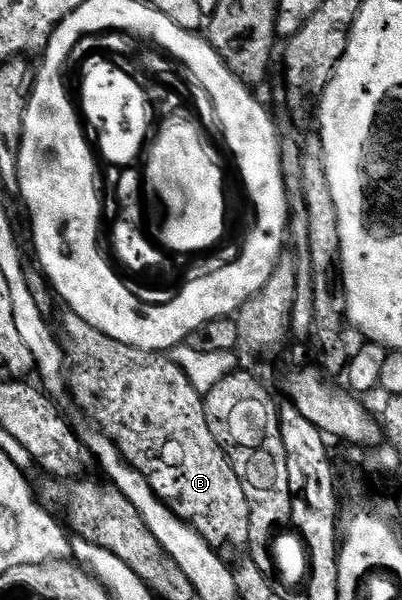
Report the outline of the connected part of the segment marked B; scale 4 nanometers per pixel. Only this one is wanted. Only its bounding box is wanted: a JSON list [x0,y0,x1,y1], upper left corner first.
[61,310,249,549]

